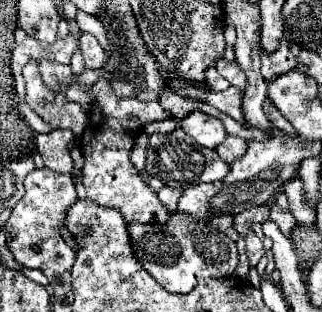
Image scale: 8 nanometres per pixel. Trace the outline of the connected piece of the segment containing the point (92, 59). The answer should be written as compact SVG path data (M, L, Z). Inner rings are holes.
M80 32L78 40L80 40L80 52L84 56L86 68L92 68L92 70L102 68L106 62L106 54L104 54L102 46L98 44L98 40L88 32Z

